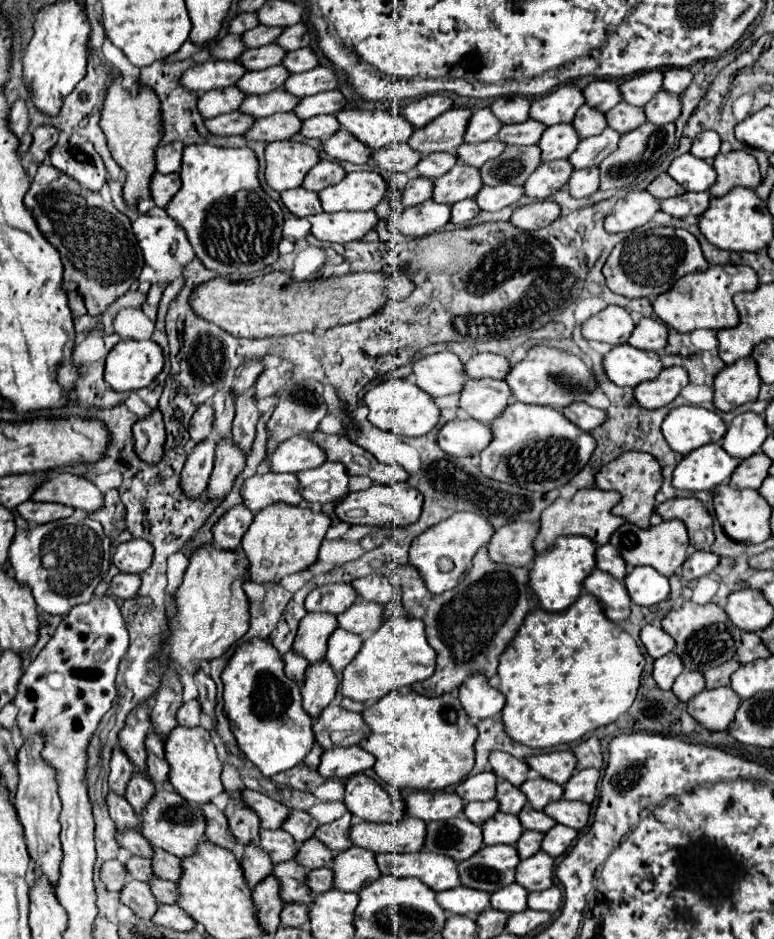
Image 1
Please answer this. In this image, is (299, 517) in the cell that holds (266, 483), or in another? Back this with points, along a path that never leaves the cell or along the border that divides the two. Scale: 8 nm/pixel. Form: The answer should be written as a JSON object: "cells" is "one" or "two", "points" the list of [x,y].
{"cells":"two","points":[[254,513],[264,511],[264,509],[268,508],[270,505],[278,503],[283,503],[289,506],[299,505]]}

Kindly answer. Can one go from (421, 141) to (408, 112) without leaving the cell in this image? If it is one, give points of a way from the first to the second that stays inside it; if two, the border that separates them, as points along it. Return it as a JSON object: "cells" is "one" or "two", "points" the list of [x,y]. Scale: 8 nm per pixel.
{"cells":"two","points":[[416,129],[425,127],[427,124],[429,124],[429,122],[436,120],[439,116],[441,116],[441,114],[448,112],[451,108],[454,107]]}

